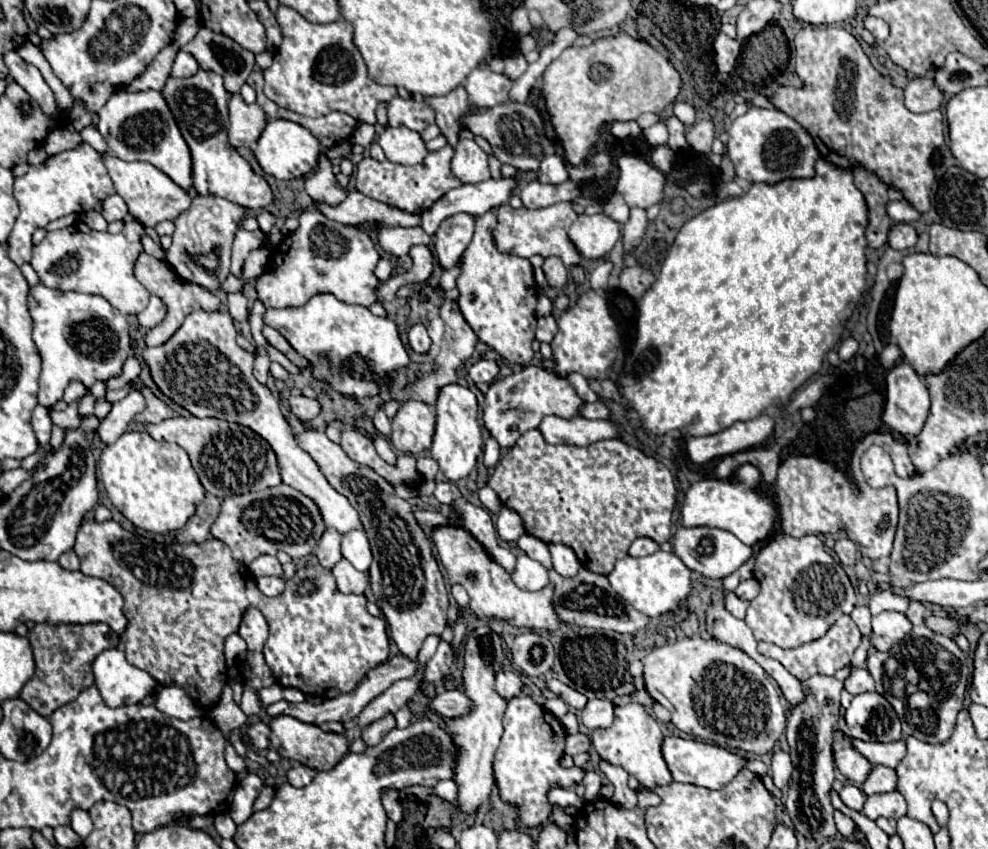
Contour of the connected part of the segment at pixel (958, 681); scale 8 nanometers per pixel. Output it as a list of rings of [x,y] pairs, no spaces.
[[[911,603],[905,615],[913,623],[907,639],[891,647],[891,651],[875,651],[869,655],[869,669],[875,673],[875,691],[897,711],[903,735],[911,735],[925,743],[945,743],[955,731],[955,719],[963,709],[969,687],[967,657],[955,641],[925,627],[923,617],[927,609],[921,603]]]

